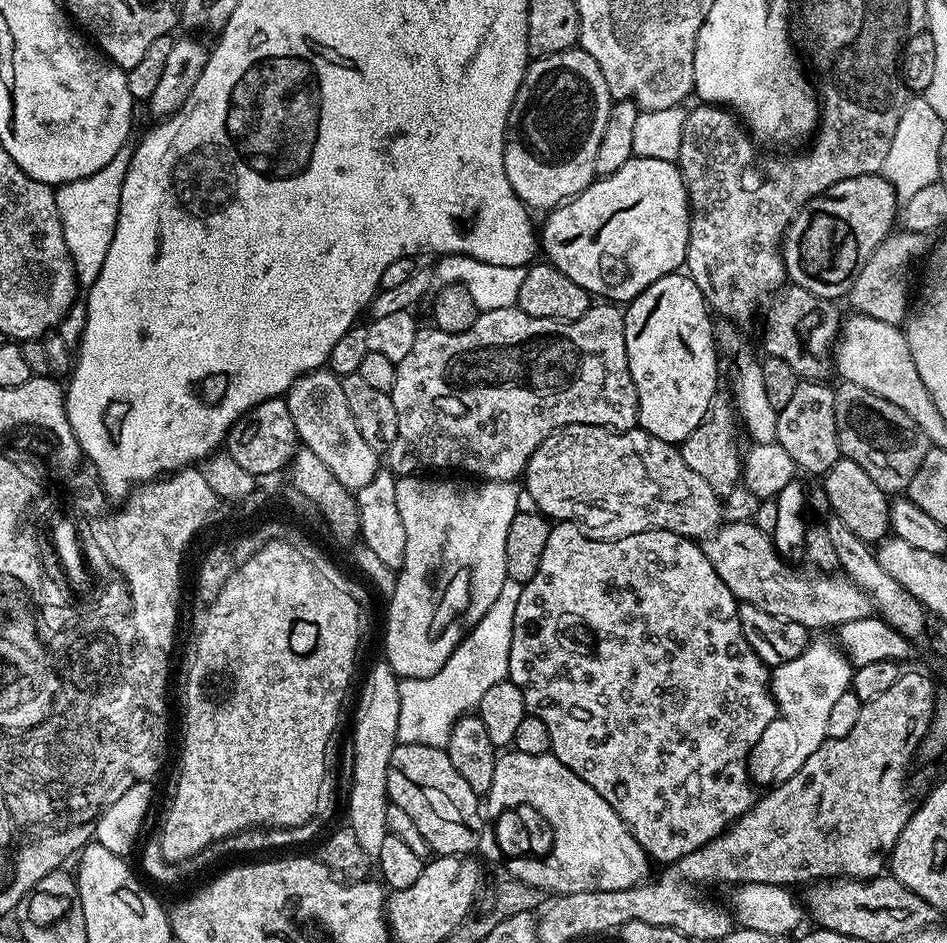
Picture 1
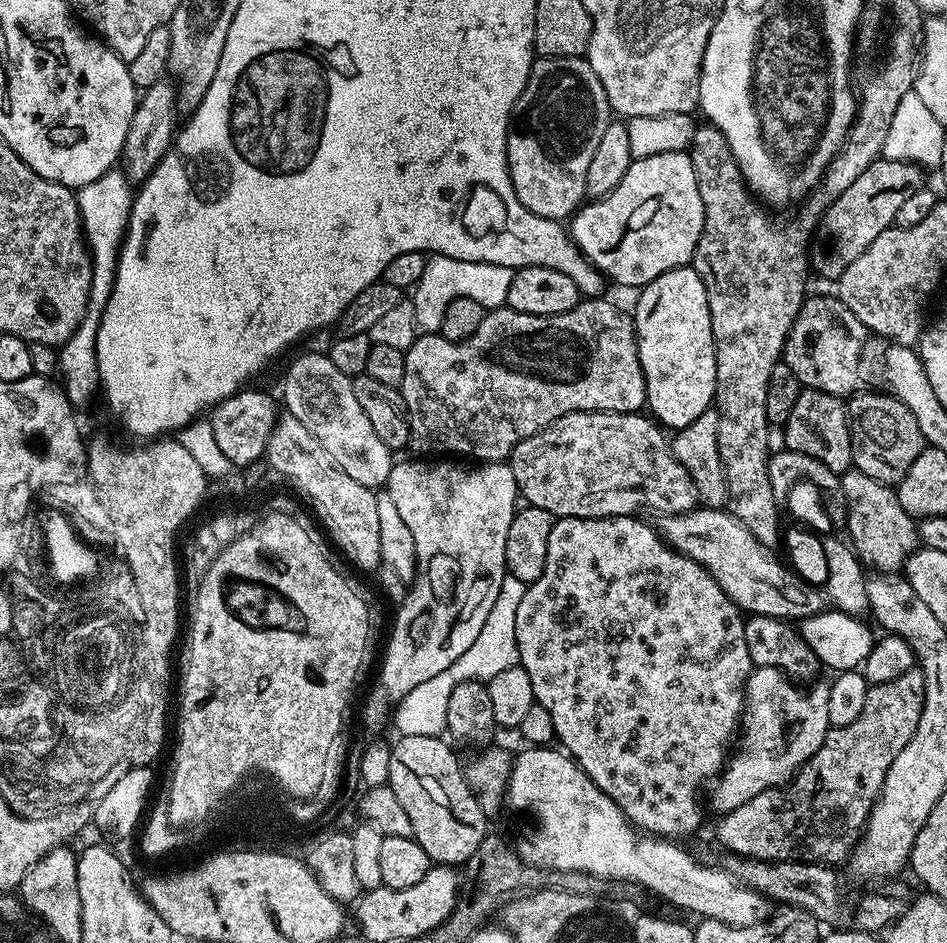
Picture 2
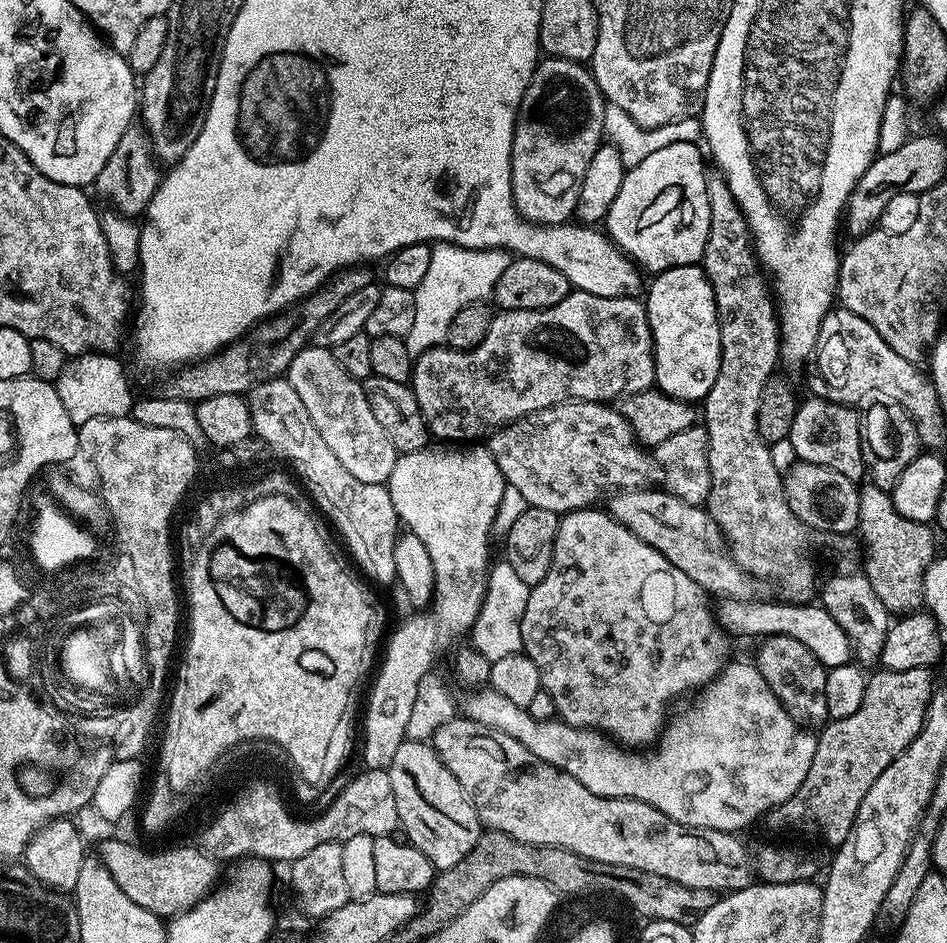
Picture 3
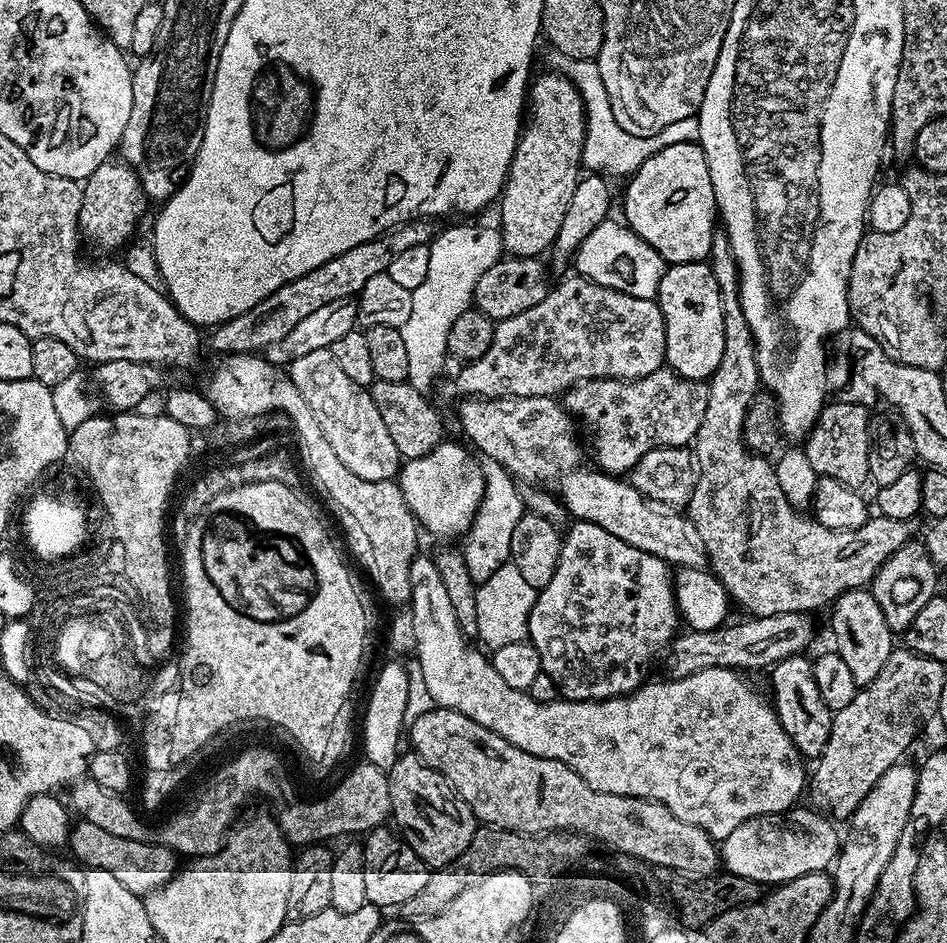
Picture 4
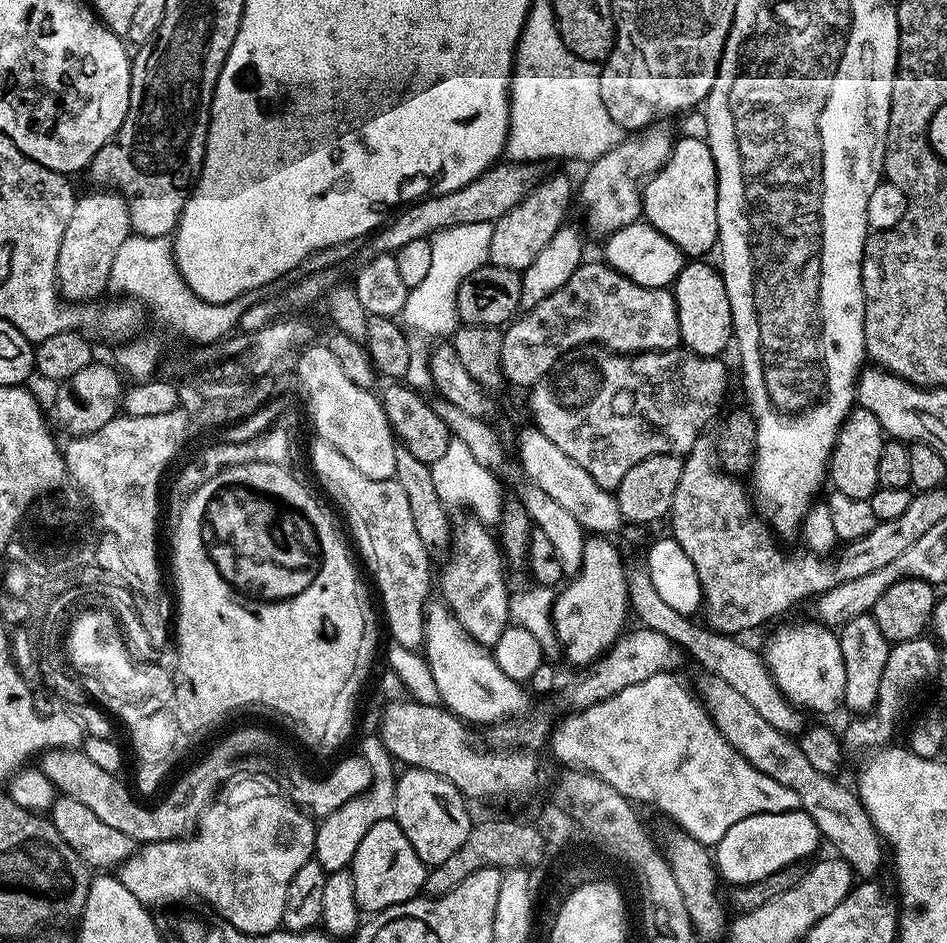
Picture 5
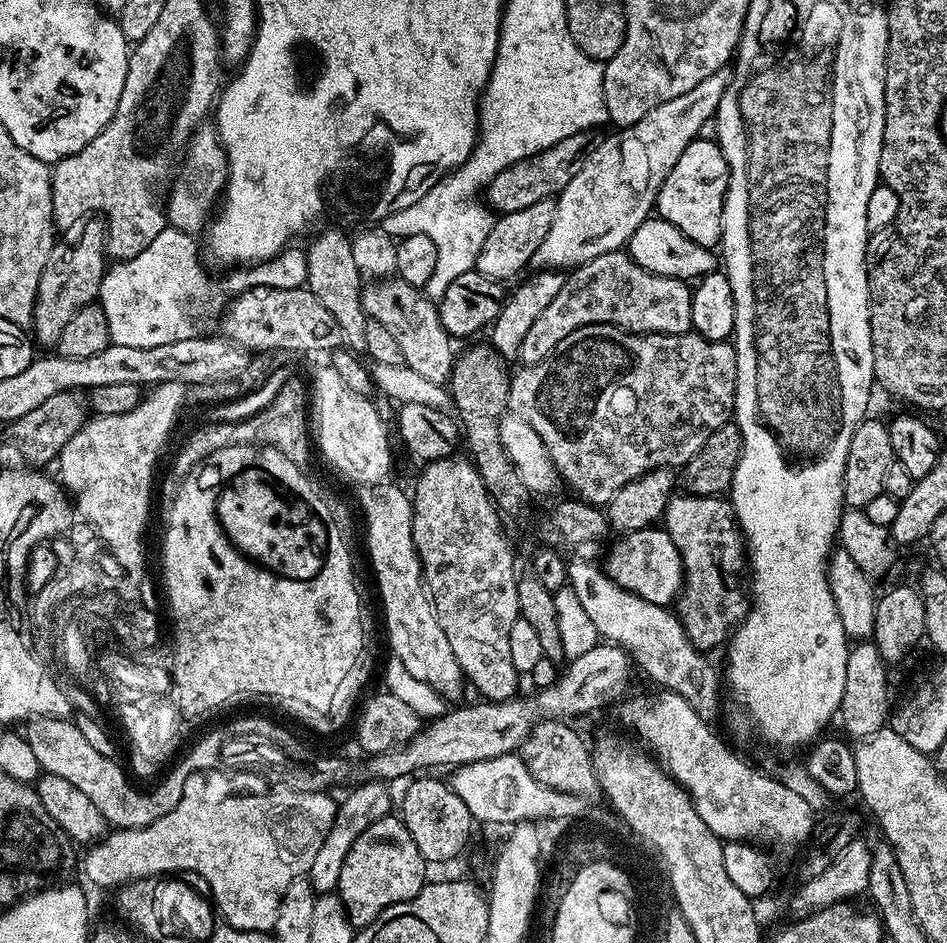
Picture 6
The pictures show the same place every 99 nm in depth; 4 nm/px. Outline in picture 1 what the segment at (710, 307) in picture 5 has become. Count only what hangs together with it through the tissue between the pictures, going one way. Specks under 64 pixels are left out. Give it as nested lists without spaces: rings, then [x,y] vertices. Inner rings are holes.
[[[672,272],[669,276],[658,278],[642,294],[638,294],[627,305],[624,312],[626,326],[626,354],[630,374],[634,378],[634,386],[638,394],[639,427],[649,432],[654,438],[662,438],[662,442],[679,445],[702,422],[712,401],[712,395],[718,391],[716,384],[716,348],[718,340],[712,337],[712,320],[708,301],[702,290],[698,290],[691,276]]]

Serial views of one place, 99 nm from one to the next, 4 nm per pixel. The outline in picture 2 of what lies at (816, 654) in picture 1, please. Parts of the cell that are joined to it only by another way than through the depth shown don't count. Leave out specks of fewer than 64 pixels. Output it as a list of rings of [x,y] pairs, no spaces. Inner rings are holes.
[[[753,667],[746,685],[742,731],[738,736],[738,750],[731,753],[728,763],[724,765],[724,771],[720,773],[714,784],[716,789],[712,792],[712,808],[716,814],[738,810],[738,806],[742,806],[742,802],[750,802],[750,798],[754,798],[771,788],[787,785],[792,777],[799,772],[800,767],[822,746],[830,725],[826,714],[828,684],[820,683],[813,683],[809,687],[813,687],[809,692],[803,692],[800,689],[803,687],[797,686],[776,668]]]

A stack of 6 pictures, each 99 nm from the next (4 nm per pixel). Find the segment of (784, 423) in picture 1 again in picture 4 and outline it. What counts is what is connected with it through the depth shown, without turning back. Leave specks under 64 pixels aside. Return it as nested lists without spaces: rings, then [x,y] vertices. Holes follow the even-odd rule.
[[[843,398],[837,400],[837,404],[825,403],[802,447],[817,477],[837,479],[846,487],[860,490],[870,480],[870,412],[865,405],[850,404]]]

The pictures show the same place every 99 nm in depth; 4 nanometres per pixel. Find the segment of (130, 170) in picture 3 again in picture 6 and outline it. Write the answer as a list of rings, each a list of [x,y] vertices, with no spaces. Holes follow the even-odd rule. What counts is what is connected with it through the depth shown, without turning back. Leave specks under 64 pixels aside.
[[[88,218],[71,229],[68,241],[57,242],[40,275],[31,331],[37,345],[56,346],[66,324],[87,304],[99,297],[100,283],[106,271],[106,225],[103,219]]]

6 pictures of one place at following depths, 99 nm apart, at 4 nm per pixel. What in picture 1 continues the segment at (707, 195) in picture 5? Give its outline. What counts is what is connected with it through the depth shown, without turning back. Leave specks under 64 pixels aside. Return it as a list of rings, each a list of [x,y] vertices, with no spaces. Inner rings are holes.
[[[633,156],[631,160],[626,162],[626,166],[618,166],[618,170],[614,170],[614,174],[593,180],[592,185],[579,192],[573,200],[567,200],[565,204],[558,205],[557,208],[551,209],[545,216],[548,217],[544,220],[544,228],[542,224],[539,229],[538,240],[542,245],[543,255],[544,252],[548,255],[545,256],[547,263],[553,264],[558,270],[562,270],[562,274],[566,274],[566,278],[578,282],[578,286],[582,286],[593,297],[603,298],[608,302],[632,301],[634,297],[642,294],[654,282],[658,282],[658,278],[669,276],[672,272],[683,269],[688,259],[688,239],[690,238],[690,218],[692,213],[688,206],[688,191],[684,185],[684,179],[679,167],[671,160]]]

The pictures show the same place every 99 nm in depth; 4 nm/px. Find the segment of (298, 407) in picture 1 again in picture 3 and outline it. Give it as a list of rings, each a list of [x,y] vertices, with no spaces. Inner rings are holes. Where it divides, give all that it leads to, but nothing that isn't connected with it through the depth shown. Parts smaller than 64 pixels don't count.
[[[304,348],[298,358],[290,362],[286,378],[290,386],[294,386],[298,398],[302,398],[306,414],[310,414],[314,426],[318,426],[318,434],[322,434],[326,446],[330,446],[334,458],[361,482],[387,485],[398,455],[396,447],[386,438],[386,430],[382,430],[378,418],[374,418],[370,402],[366,402],[363,383],[350,378],[350,374],[338,366],[332,349]]]

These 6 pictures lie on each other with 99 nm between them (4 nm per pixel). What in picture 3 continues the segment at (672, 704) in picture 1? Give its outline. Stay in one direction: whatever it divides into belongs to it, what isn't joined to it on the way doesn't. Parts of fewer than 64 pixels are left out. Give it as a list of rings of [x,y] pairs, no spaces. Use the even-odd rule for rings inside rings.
[[[596,506],[579,508],[561,515],[558,522],[558,538],[554,538],[554,558],[550,558],[550,570],[546,573],[546,578],[542,578],[542,582],[531,585],[526,602],[526,614],[522,614],[522,642],[524,643],[522,651],[530,658],[530,662],[534,662],[534,666],[538,666],[540,687],[543,692],[550,694],[550,698],[554,698],[557,717],[565,724],[575,728],[595,728],[596,731],[607,734],[625,749],[644,750],[655,745],[660,739],[660,733],[666,727],[668,707],[679,696],[705,688],[724,671],[729,663],[728,655],[731,654],[734,644],[728,633],[716,621],[716,613],[708,593],[703,592],[696,585],[694,578],[682,574],[682,570],[674,566],[674,562],[658,554],[654,546],[646,546],[642,538],[626,530],[626,526],[622,526],[622,522],[615,520],[606,510],[600,509],[599,512],[598,509],[599,507]]]

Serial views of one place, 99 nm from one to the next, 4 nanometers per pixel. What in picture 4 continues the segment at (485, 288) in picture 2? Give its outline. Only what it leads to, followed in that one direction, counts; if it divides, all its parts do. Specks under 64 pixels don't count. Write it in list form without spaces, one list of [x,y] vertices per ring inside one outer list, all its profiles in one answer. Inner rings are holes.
[[[456,222],[453,228],[437,231],[433,241],[428,245],[430,250],[430,270],[426,274],[422,286],[418,286],[412,292],[413,305],[411,307],[410,318],[400,327],[402,342],[406,346],[406,362],[410,366],[408,383],[414,386],[414,390],[428,394],[435,386],[436,379],[440,376],[440,371],[444,368],[444,360],[449,359],[446,338],[450,334],[450,326],[458,319],[458,314],[467,312],[473,307],[472,295],[474,286],[478,286],[478,278],[494,266],[505,255],[504,243],[500,237],[499,227],[483,228],[480,224],[468,224],[472,222]]]

